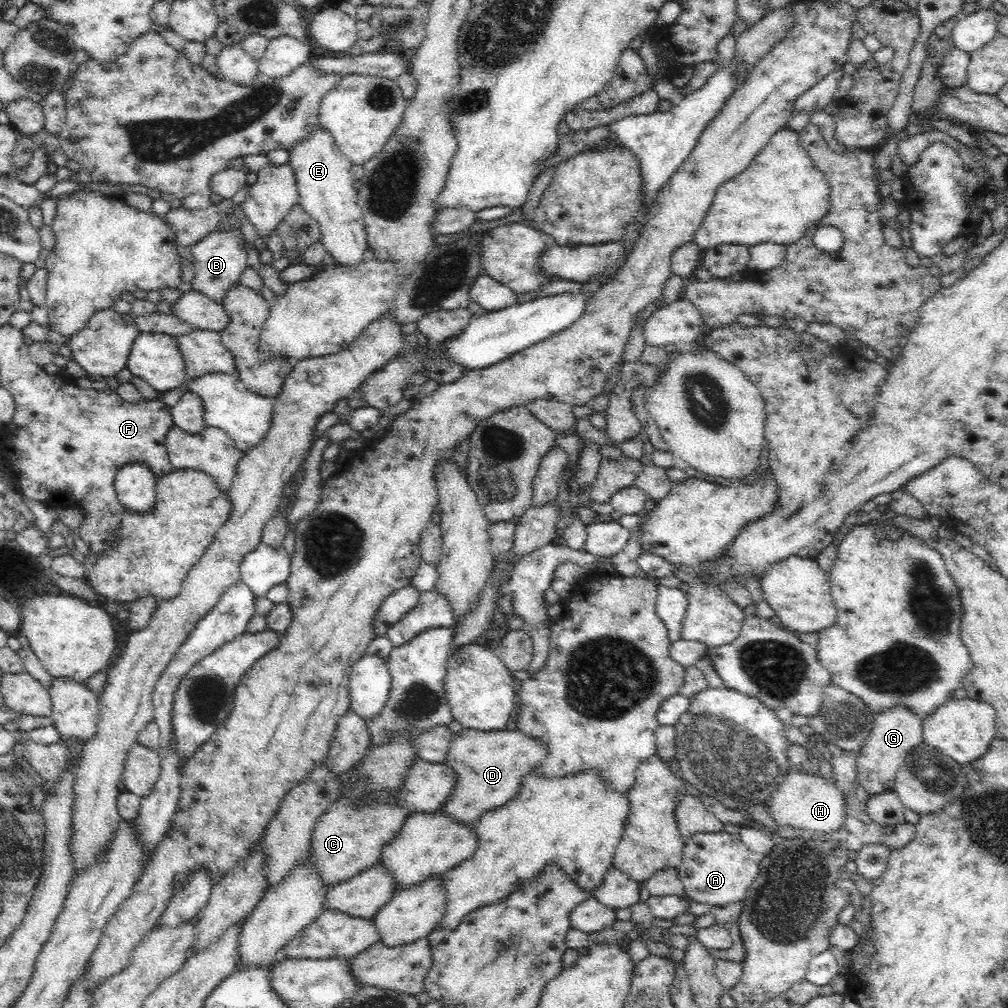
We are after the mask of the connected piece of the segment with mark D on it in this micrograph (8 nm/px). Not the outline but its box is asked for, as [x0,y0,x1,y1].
[439,729,548,825]

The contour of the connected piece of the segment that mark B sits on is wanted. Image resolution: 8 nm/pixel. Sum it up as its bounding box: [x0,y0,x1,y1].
[190,229,248,303]

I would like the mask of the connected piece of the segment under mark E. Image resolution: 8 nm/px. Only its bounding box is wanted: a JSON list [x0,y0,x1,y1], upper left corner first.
[287,125,369,269]

